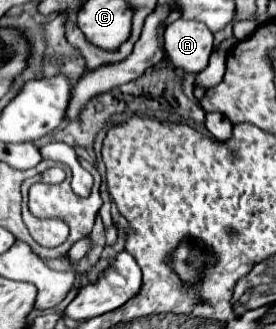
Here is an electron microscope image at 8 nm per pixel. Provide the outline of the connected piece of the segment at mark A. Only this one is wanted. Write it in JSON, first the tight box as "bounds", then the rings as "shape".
{"bounds":[165,19,213,73],"shape":[[[177,19],[165,29],[165,53],[169,61],[187,73],[199,73],[207,67],[213,51],[213,33],[197,21]]]}

